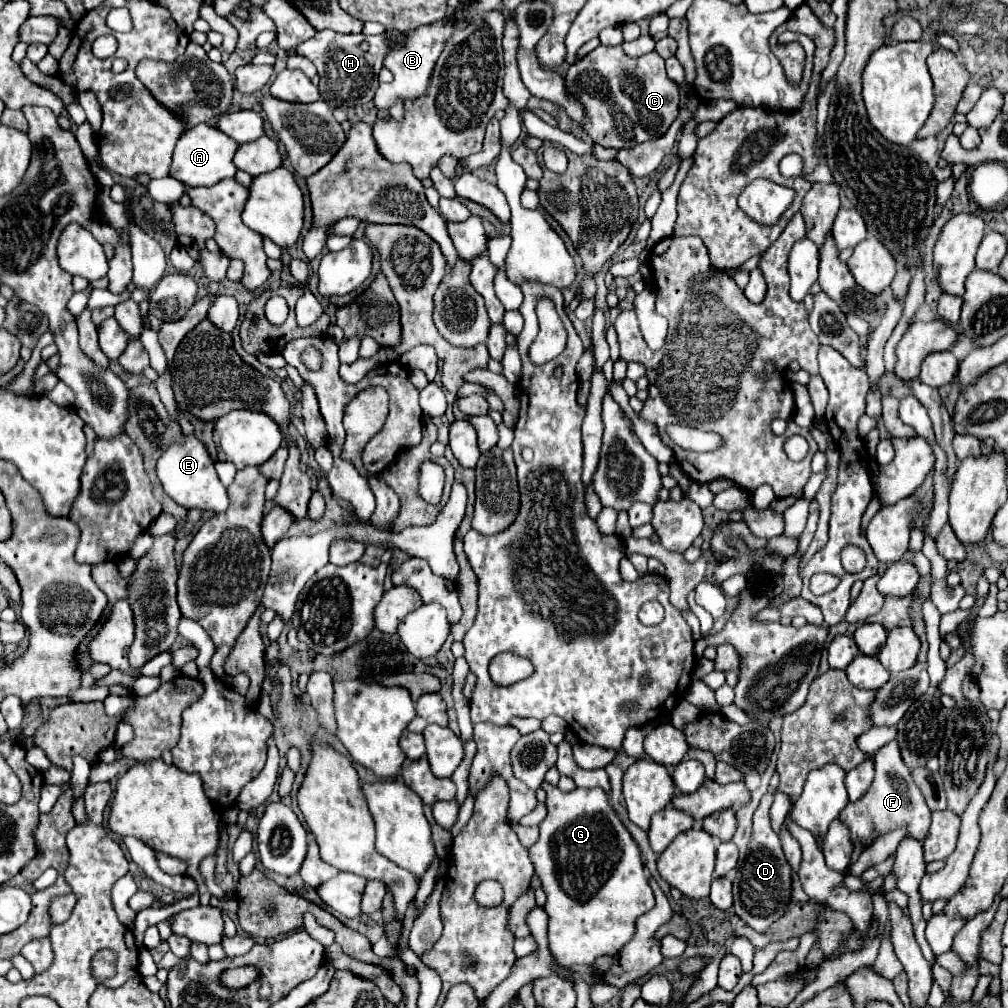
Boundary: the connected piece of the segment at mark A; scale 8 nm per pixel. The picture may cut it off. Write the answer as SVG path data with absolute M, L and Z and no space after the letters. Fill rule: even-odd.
M196 125L190 131L184 131L176 143L174 159L170 167L170 175L188 187L212 187L222 179L234 179L238 167L234 165L234 153L240 147L238 141L232 141L218 127L212 125Z

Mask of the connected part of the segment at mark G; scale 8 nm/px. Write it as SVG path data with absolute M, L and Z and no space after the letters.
M550 783L540 785L548 799L548 815L540 823L540 839L530 847L530 859L534 863L534 873L542 881L542 889L548 897L544 911L548 913L548 949L558 965L592 965L602 955L616 955L636 933L636 921L654 907L654 893L642 873L640 849L636 847L632 835L622 825L620 817L608 803L608 795L596 789L574 789L570 793L550 787Z

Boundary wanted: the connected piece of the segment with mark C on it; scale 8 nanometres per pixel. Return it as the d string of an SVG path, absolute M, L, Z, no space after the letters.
M598 45L584 55L584 59L570 65L564 87L584 107L582 129L602 147L630 149L638 143L662 137L680 107L678 85L668 79L664 59L656 51L642 57L628 57L622 47Z

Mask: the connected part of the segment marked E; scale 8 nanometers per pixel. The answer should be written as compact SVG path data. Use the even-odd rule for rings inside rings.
M184 437L184 443L174 443L166 453L158 459L158 479L164 485L164 493L170 495L184 509L200 509L212 513L224 513L228 509L226 487L220 483L214 461L206 447L196 437Z

